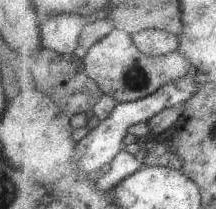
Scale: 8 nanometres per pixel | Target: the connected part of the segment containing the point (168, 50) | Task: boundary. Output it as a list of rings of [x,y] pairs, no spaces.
[[[144,29],[132,36],[138,49],[151,57],[172,54],[179,48],[179,33],[169,33],[162,29]]]

